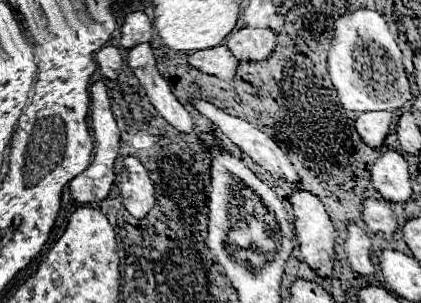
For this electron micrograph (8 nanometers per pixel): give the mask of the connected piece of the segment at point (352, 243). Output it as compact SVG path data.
M356 223L348 225L348 237L346 237L344 249L346 249L348 261L356 273L360 273L362 277L376 275L376 267L372 263L372 241Z

